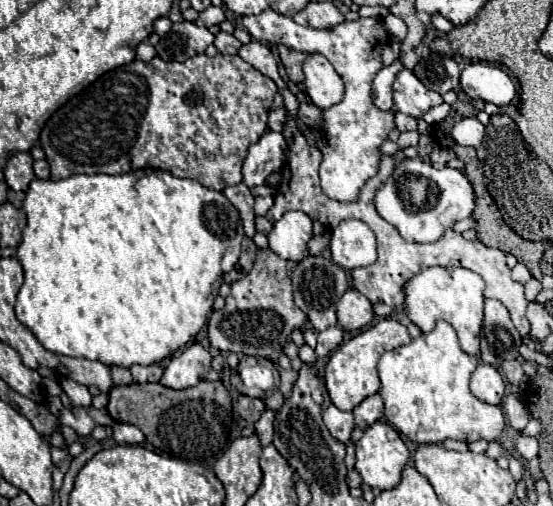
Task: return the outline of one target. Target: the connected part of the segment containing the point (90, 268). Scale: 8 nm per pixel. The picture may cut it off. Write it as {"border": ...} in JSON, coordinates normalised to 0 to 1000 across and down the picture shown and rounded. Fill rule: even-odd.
{"border":[[[250,334],[224,346],[127,346],[108,358],[76,358],[61,354],[43,393],[47,417],[47,449],[40,457],[40,480],[33,484],[33,516],[43,532],[43,563],[33,575],[29,595],[29,626],[43,638],[65,670],[101,702],[148,706],[163,713],[181,713],[195,725],[239,725],[239,721],[278,721],[304,709],[315,694],[336,686],[354,658],[376,634],[383,619],[383,599],[394,587],[394,567],[401,559],[401,543],[420,536],[430,520],[434,480],[441,468],[441,449],[430,417],[420,401],[394,377],[373,374],[351,354],[325,354],[293,334]]]}

